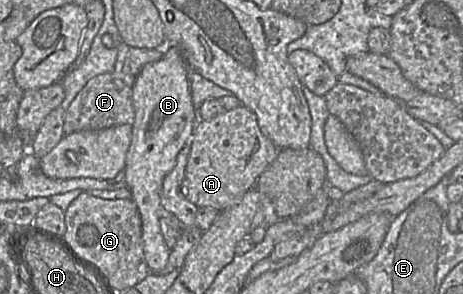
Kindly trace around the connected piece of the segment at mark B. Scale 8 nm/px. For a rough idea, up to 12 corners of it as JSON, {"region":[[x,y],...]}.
{"region":[[166,44],[132,85],[124,171],[144,257],[170,255],[162,183],[199,120],[181,50]]}

